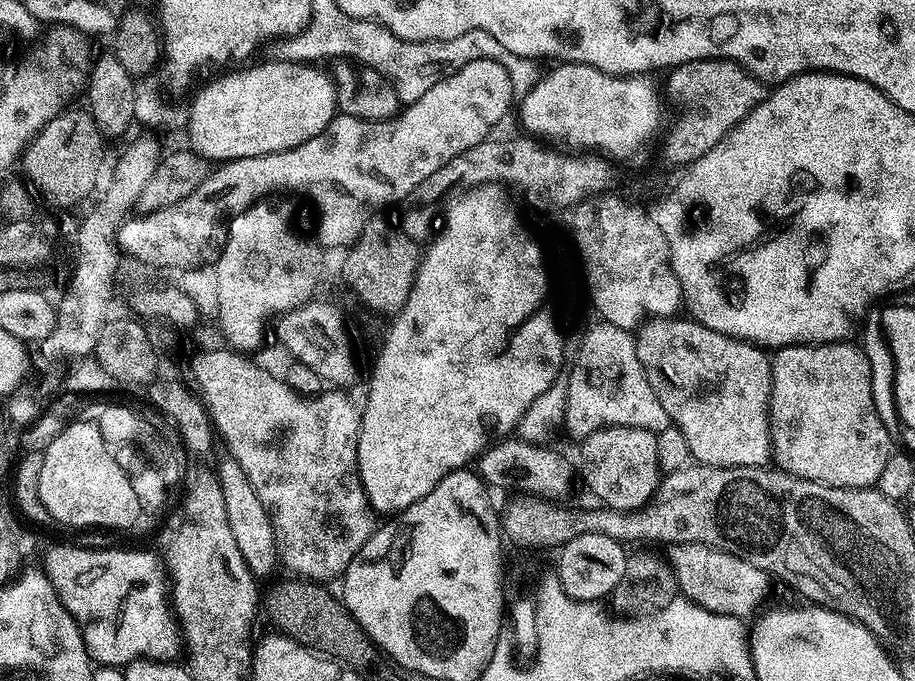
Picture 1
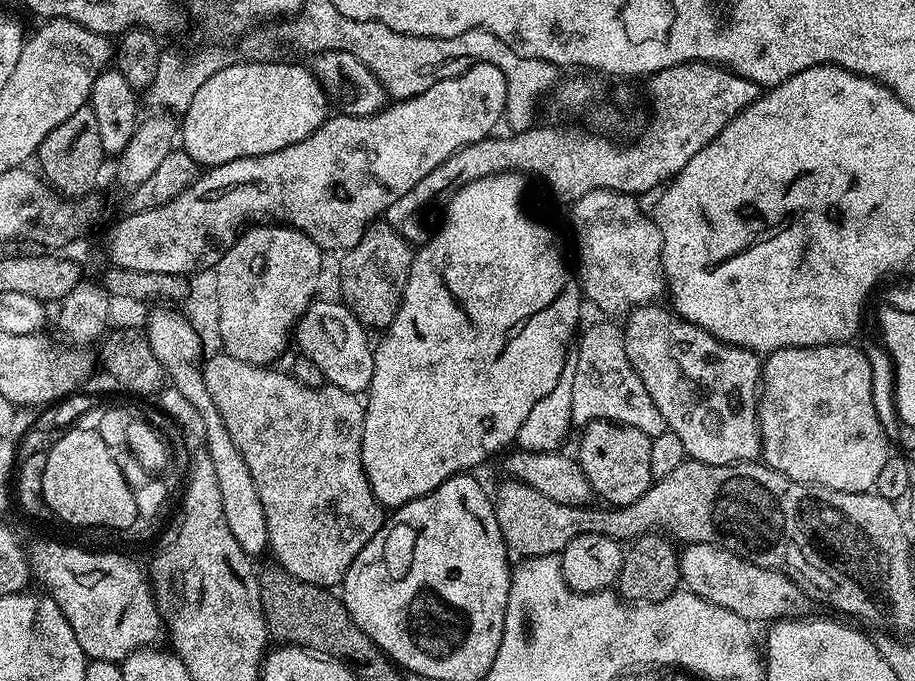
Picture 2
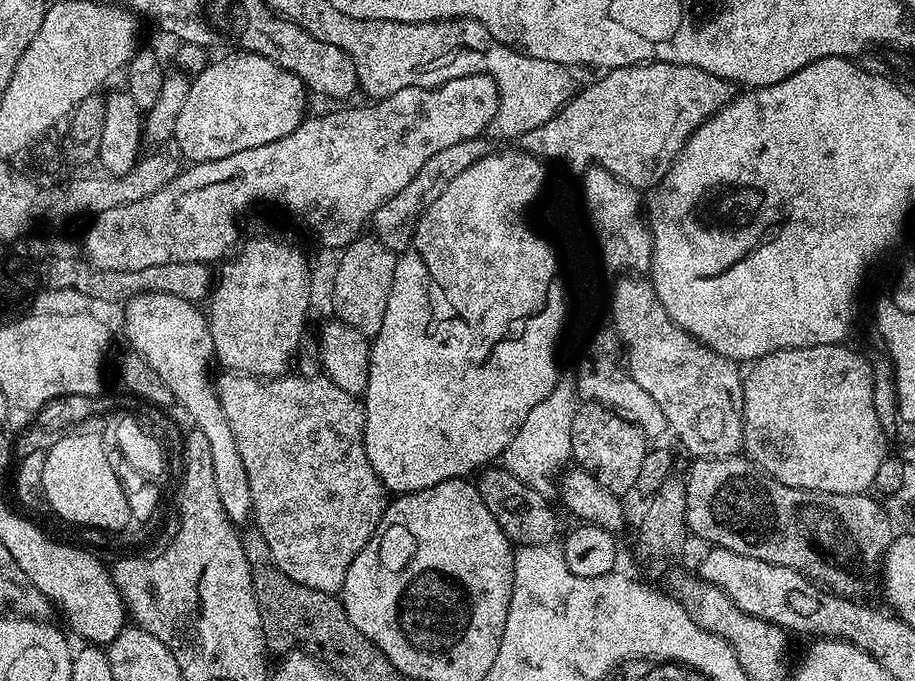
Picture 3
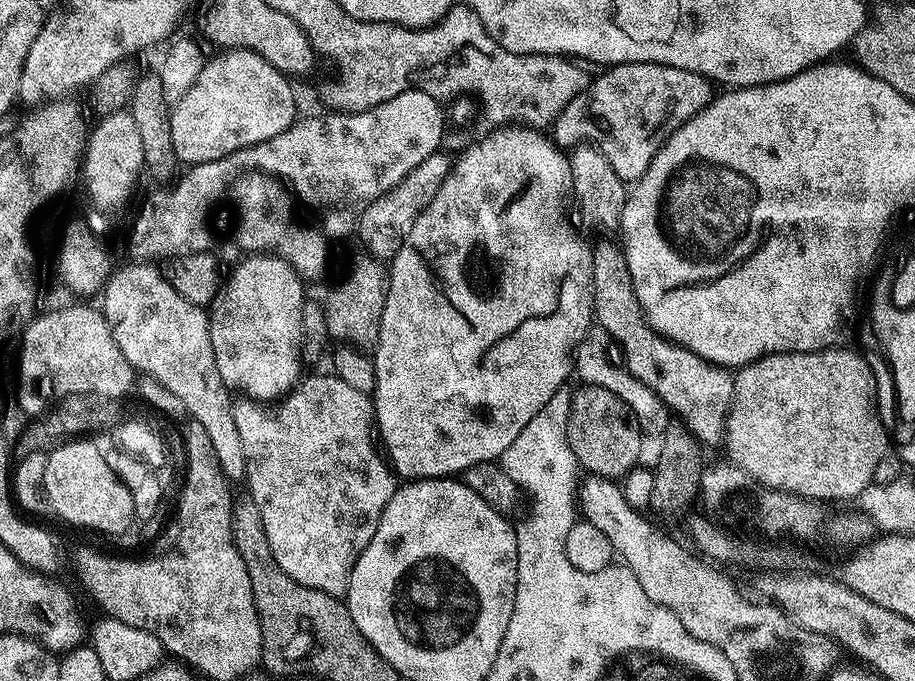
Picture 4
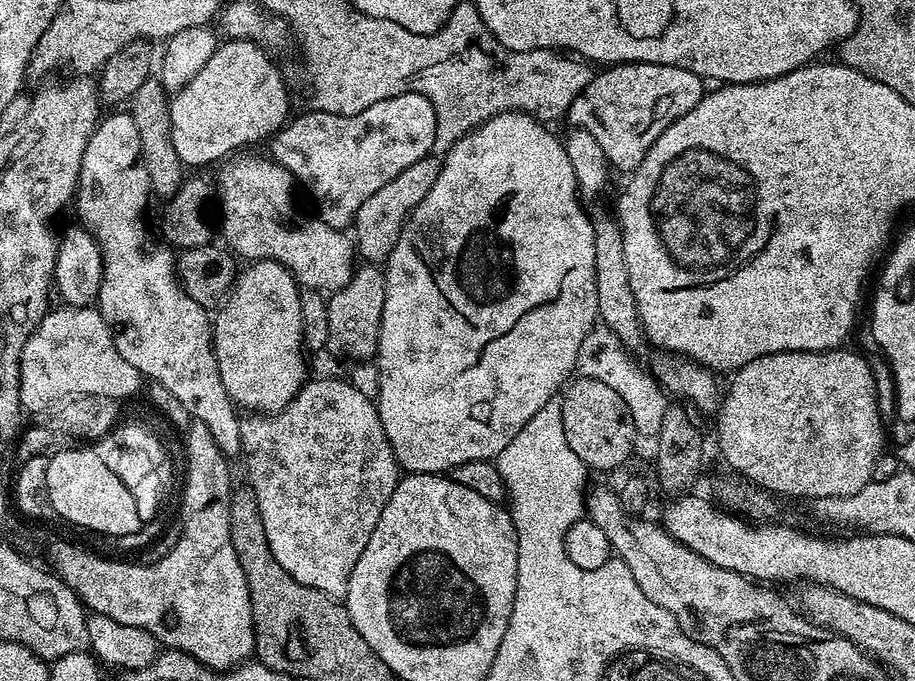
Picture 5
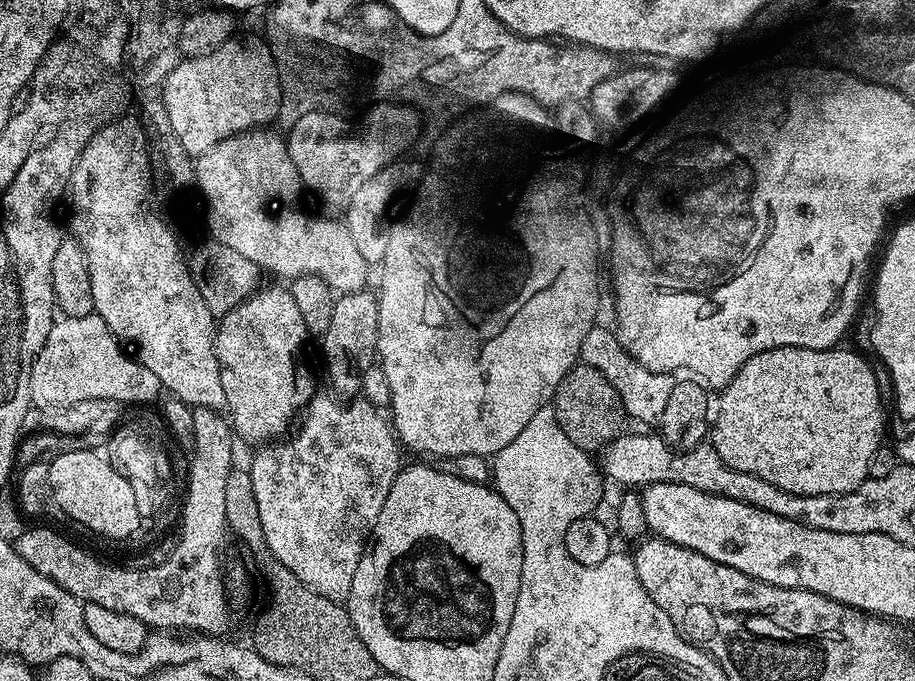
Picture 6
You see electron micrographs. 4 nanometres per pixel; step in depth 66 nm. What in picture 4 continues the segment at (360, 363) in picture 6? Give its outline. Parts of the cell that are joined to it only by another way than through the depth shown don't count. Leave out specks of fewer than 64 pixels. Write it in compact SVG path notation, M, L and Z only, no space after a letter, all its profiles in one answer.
M360 254L349 266L344 281L329 294L328 301L322 304L329 337L338 336L342 339L340 341L351 342L361 350L371 349L378 342L387 293L388 268L385 261L377 260L369 254Z

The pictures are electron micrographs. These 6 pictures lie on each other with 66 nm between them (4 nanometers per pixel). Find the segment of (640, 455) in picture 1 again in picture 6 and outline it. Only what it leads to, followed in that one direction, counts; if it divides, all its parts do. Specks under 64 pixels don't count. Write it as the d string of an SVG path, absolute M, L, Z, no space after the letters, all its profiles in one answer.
M583 362L577 363L566 374L566 378L562 378L550 407L558 418L558 426L562 426L566 433L566 438L570 438L574 446L589 454L599 453L625 431L626 413L618 390L614 390L614 386L610 386L610 382L606 382L606 378L594 370L594 366Z

